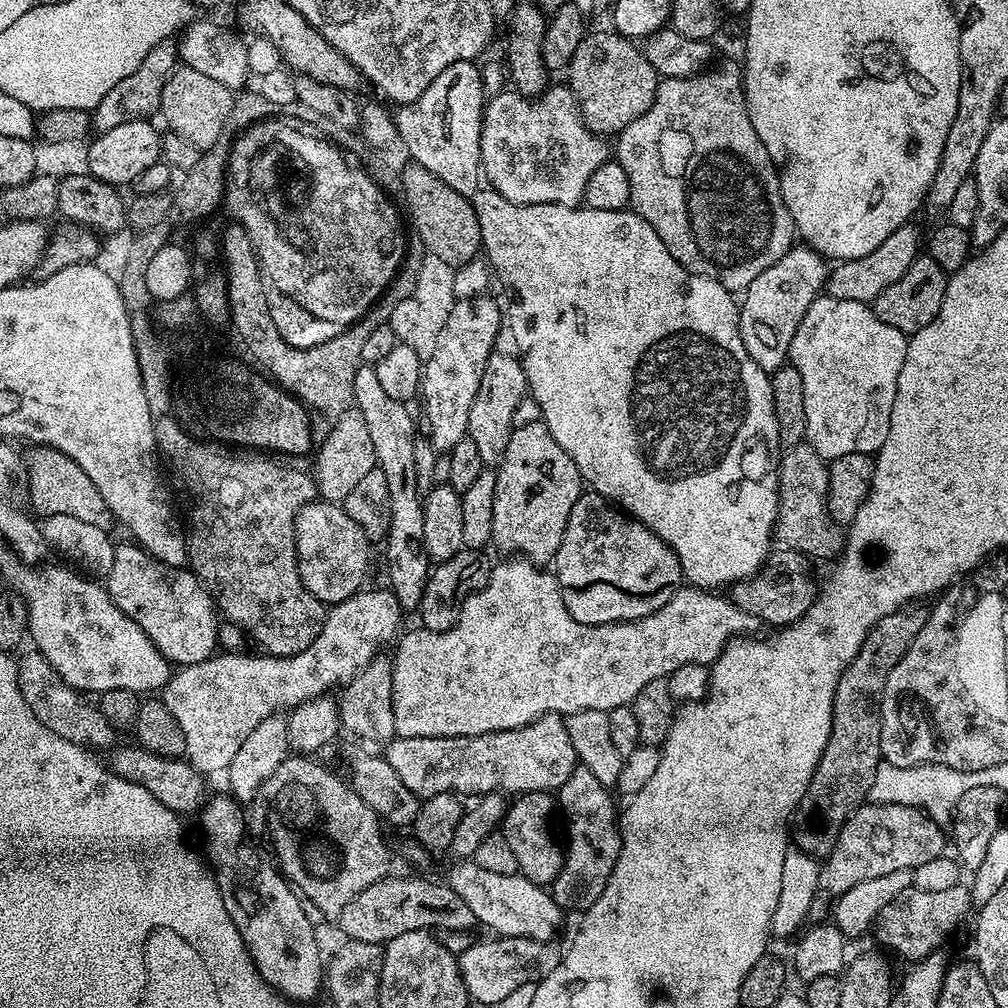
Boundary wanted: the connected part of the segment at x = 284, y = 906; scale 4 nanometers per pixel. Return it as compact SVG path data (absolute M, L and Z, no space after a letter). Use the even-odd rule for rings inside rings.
M231 795L216 796L203 805L199 813L200 828L204 831L204 852L216 885L220 892L220 903L226 906L226 914L230 914L230 922L234 922L236 934L248 947L248 953L254 962L256 973L279 992L285 1000L304 1004L316 995L321 995L322 985L326 980L326 962L318 954L317 943L314 942L315 923L305 914L298 898L294 898L294 890L280 875L280 869L266 855L265 849L253 840L246 827L246 812Z

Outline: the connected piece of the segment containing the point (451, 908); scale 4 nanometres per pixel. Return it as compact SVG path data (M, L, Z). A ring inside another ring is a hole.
M392 874L370 886L366 886L362 890L362 894L358 894L350 902L346 902L346 907L342 910L338 923L347 939L383 946L388 941L398 938L398 934L406 934L407 932L423 932L425 930L469 931L476 924L476 919L470 910L470 906L466 906L466 902L462 902L462 898L458 894L454 894L454 890L448 887L447 883L435 884L432 880L407 880L404 876Z

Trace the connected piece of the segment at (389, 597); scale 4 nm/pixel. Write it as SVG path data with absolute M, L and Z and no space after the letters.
M361 590L327 609L318 638L314 638L314 642L310 642L310 646L306 646L302 654L235 656L234 653L228 652L225 656L214 654L209 660L186 664L173 671L162 689L162 699L166 710L170 710L170 714L174 714L175 720L178 721L178 726L182 726L182 738L186 738L184 756L188 763L201 774L223 773L230 766L234 754L242 750L242 742L246 742L250 730L254 730L258 722L262 722L268 716L277 715L281 710L294 709L299 704L305 704L307 700L323 697L331 693L328 692L331 688L339 689L355 678L370 661L379 657L382 652L380 647L388 643L391 645L401 631L400 615L402 615L400 603L391 590L384 592Z

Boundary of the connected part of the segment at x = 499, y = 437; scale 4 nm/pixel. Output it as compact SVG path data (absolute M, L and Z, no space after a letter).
M494 350L486 362L486 370L482 370L482 382L478 382L478 394L474 398L474 406L470 406L470 422L468 423L467 437L472 439L474 445L478 446L479 457L485 466L499 466L506 454L506 442L510 442L512 423L514 422L514 409L518 402L528 392L528 379L524 373L523 363L511 351L500 352Z

